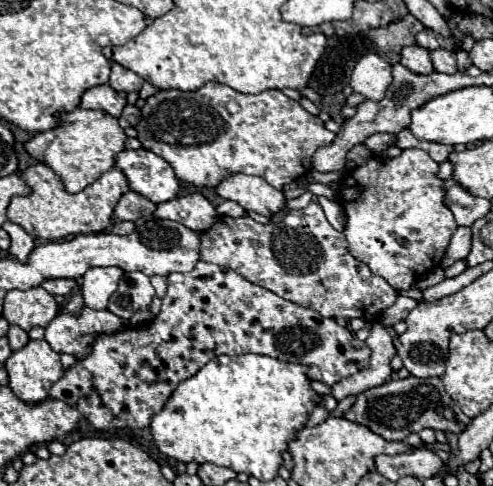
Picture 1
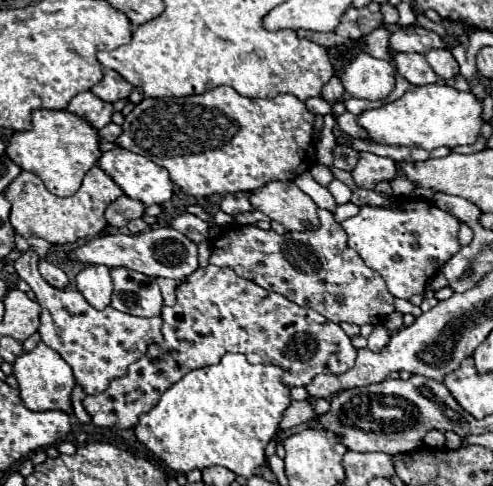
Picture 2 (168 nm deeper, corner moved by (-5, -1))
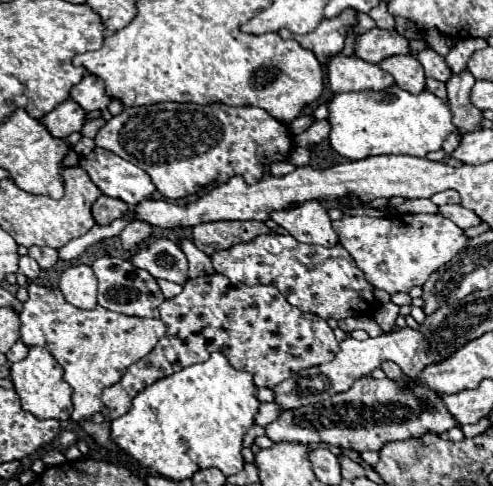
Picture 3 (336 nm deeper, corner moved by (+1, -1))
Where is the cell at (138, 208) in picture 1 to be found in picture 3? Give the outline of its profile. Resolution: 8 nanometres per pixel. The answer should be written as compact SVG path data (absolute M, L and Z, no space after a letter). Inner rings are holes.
M101 195L95 203L93 203L93 219L97 225L111 225L115 219L123 217L129 207L121 201L121 199L113 199L107 195Z

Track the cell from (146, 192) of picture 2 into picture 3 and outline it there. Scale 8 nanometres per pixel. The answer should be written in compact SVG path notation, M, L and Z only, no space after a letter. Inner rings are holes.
M95 147L89 155L79 159L81 167L103 195L121 199L133 207L141 203L141 199L149 199L155 193L153 181L145 175L145 171L107 149Z

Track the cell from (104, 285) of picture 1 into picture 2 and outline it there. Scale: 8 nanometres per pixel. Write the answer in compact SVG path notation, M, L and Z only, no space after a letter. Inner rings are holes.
M89 265L75 277L77 289L83 293L83 297L95 307L105 309L111 303L113 293L113 279L111 271L103 265Z

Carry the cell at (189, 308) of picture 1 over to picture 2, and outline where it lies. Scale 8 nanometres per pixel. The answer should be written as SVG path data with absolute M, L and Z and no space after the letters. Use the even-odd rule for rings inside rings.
M215 265L199 267L195 273L185 277L177 287L177 303L173 307L163 307L163 343L149 345L143 357L129 365L123 377L117 377L109 383L109 387L99 395L85 395L83 407L91 415L93 425L97 427L117 427L117 429L131 429L139 423L139 417L161 399L161 395L175 385L187 371L215 365L223 357L223 353L243 353L249 363L273 363L291 373L285 375L285 383L291 387L309 385L315 375L341 375L355 365L357 349L351 345L347 333L337 325L327 321L323 315L309 307L299 307L291 303L279 293L265 291L249 279L239 277L231 269L221 269Z

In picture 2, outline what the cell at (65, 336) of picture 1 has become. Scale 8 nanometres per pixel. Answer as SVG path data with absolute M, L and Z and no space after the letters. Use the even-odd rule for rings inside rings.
M23 251L19 259L13 263L17 275L31 285L37 295L37 303L41 303L41 325L39 335L41 341L55 349L73 369L73 375L83 385L85 393L101 393L107 389L109 381L127 373L127 365L137 361L149 343L163 339L161 335L161 317L131 317L108 306L97 311L87 303L87 299L79 291L59 291L53 289L41 277L38 264L41 257L35 251ZM81 373L81 375L79 375Z

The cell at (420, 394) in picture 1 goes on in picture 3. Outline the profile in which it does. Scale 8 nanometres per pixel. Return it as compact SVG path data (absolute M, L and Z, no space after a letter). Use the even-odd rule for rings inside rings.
M361 377L345 393L337 393L321 403L283 411L277 421L265 427L265 435L273 443L329 443L331 447L347 447L359 453L369 449L381 449L389 441L411 439L425 431L445 433L459 423L445 411L445 405L437 395L413 387L413 391L401 391L391 379L377 381L373 377Z

